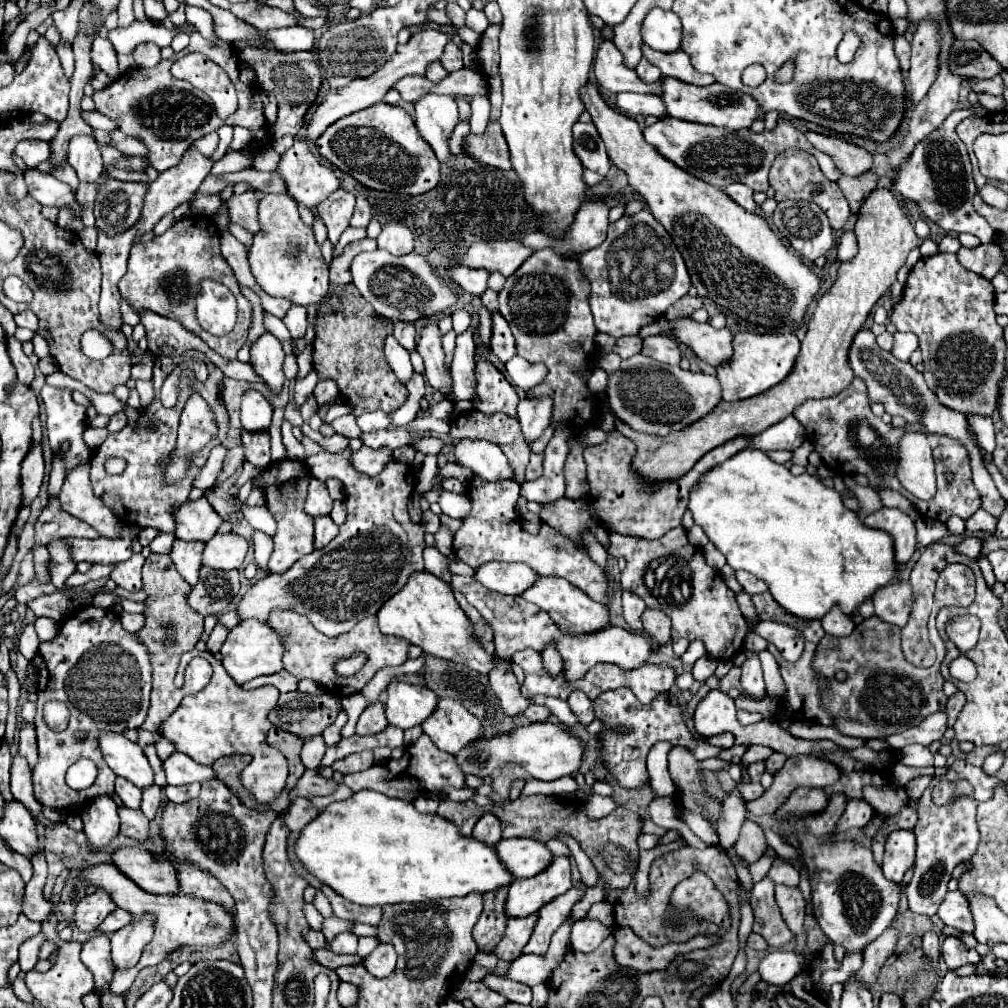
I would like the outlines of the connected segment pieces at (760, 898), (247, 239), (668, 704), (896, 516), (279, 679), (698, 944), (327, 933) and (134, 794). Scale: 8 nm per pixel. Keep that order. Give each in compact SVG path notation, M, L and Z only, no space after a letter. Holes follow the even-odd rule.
M764 877L752 889L752 907L754 907L754 927L752 931L762 935L770 947L784 947L790 943L790 929L784 925L784 919L778 911L774 899L774 881Z
M230 225L230 233L238 239L238 241L242 241L244 245L246 245L246 249L250 249L250 243L252 243L252 235L250 235L250 231L246 231L244 227L238 227L238 225Z
M628 687L606 691L598 695L598 699L594 699L594 713L596 719L604 723L604 729L598 733L598 765L610 771L616 783L624 789L640 791L648 787L650 775L646 769L646 755L658 741L670 741L670 743L676 741L676 745L688 747L698 761L704 761L708 757L718 757L724 751L720 747L710 745L706 739L690 733L684 721L684 709L670 691L664 691L654 699L654 703L648 705L638 703L636 695ZM618 729L626 731L622 733Z
M882 507L880 511L868 515L864 519L864 525L886 531L892 537L898 567L910 561L912 553L916 551L916 529L914 529L914 521L906 513L902 513L900 509Z
M278 671L274 675L266 675L266 677L258 677L258 679L252 679L248 683L244 683L242 687L244 689L256 689L256 687L262 687L262 685L274 685L278 691L286 693L286 691L294 691L296 689L296 679L288 673L288 671Z
M612 929L612 933L616 935L614 955L618 963L622 963L624 967L636 967L640 971L652 971L652 969L662 971L676 955L688 953L692 949L710 947L712 943L718 941L716 935L714 937L698 935L686 943L670 943L660 949L654 949L648 943L642 943L642 939L638 939L630 929Z
M329 917L324 919L322 933L325 936L328 948L330 948L334 937L341 932L350 931L353 922L340 919L338 917Z
M116 777L116 793L118 793L120 801L122 801L126 807L132 807L132 809L138 809L138 807L140 807L142 791L140 791L138 787L134 787L134 783L130 783L128 779Z

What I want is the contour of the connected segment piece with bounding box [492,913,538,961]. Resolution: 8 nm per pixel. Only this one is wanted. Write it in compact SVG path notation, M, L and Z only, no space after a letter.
M538 913L522 917L522 919L508 919L506 933L500 939L500 943L494 947L492 953L502 961L512 961L512 959L520 957L524 945L528 943L528 939L530 939L530 935L534 931L532 929L534 921L538 921Z

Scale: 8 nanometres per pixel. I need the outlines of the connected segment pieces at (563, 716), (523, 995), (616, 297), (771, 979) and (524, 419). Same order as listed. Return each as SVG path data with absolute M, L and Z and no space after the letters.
M534 695L530 701L532 704L546 705L550 709L550 713L568 729L572 729L578 723L576 715L570 711L566 701L560 701L560 699L554 699L554 697L546 697L546 695Z
M488 975L484 977L484 983L504 995L508 1001L514 1001L514 1003L522 1003L522 1005L528 1005L532 1001L532 991L528 985L522 985L522 983L514 983L510 979L504 979L504 977L498 977L498 975Z
M642 209L636 215L624 215L616 223L612 223L608 227L606 241L600 247L594 247L580 255L580 267L582 267L582 273L592 283L590 307L594 313L594 323L600 333L606 333L612 337L636 335L642 325L648 325L650 321L656 321L658 317L662 317L666 309L672 303L676 303L680 297L684 297L690 289L690 275L686 271L682 255L678 253L672 237L652 217L648 209Z
M770 951L760 961L758 971L766 983L784 985L804 969L804 959L788 951Z
M550 397L522 399L518 403L518 421L520 421L520 429L528 445L532 445L536 439L542 437L542 433L550 425L550 417L552 417Z

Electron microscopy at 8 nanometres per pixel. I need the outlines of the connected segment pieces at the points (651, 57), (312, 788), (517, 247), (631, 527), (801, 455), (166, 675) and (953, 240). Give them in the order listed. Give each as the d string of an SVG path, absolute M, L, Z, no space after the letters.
M642 45L642 53L644 57L656 65L662 75L668 75L668 77L674 77L674 79L680 79L684 83L692 83L692 85L710 85L714 83L714 77L712 75L706 75L706 73L698 73L694 71L688 55L684 51L670 51L670 55L662 55L662 51L650 51L650 47Z
M304 771L304 775L298 779L294 791L290 793L290 799L296 797L312 797L312 795L332 795L338 789L340 783L334 779L326 779L316 771Z
M478 241L468 247L460 265L500 271L504 277L510 277L528 255L532 255L532 249L524 247L520 241Z
M612 431L608 441L602 445L586 447L584 451L584 461L588 467L588 483L590 483L590 503L594 503L598 511L598 519L604 529L616 531L622 535L636 535L636 537L646 537L646 539L658 539L664 533L668 533L674 527L680 527L682 515L686 511L688 503L688 493L692 485L698 483L700 475L714 465L726 461L734 453L742 451L744 447L750 445L750 435L738 435L738 439L726 441L722 447L716 447L714 451L708 451L692 471L688 471L682 479L674 483L660 483L652 485L646 483L644 479L636 477L630 471L630 461L634 455L634 443L626 437L622 437L618 431Z
M806 439L796 451L794 451L794 457L792 457L792 463L796 465L808 465L808 455L814 451L814 445L810 443L810 439Z
M150 553L142 567L142 589L148 593L148 597L142 601L146 605L144 609L144 627L136 631L136 637L142 639L142 645L150 651L150 663L152 663L152 697L150 697L150 709L148 717L142 723L140 729L144 731L158 731L158 725L178 707L184 693L174 685L174 675L180 663L182 653L192 651L204 631L204 617L192 611L186 603L186 595L190 593L190 585L180 577L174 563L168 555L162 553Z
M946 235L938 244L939 252L941 253L957 253L961 244L957 237Z

